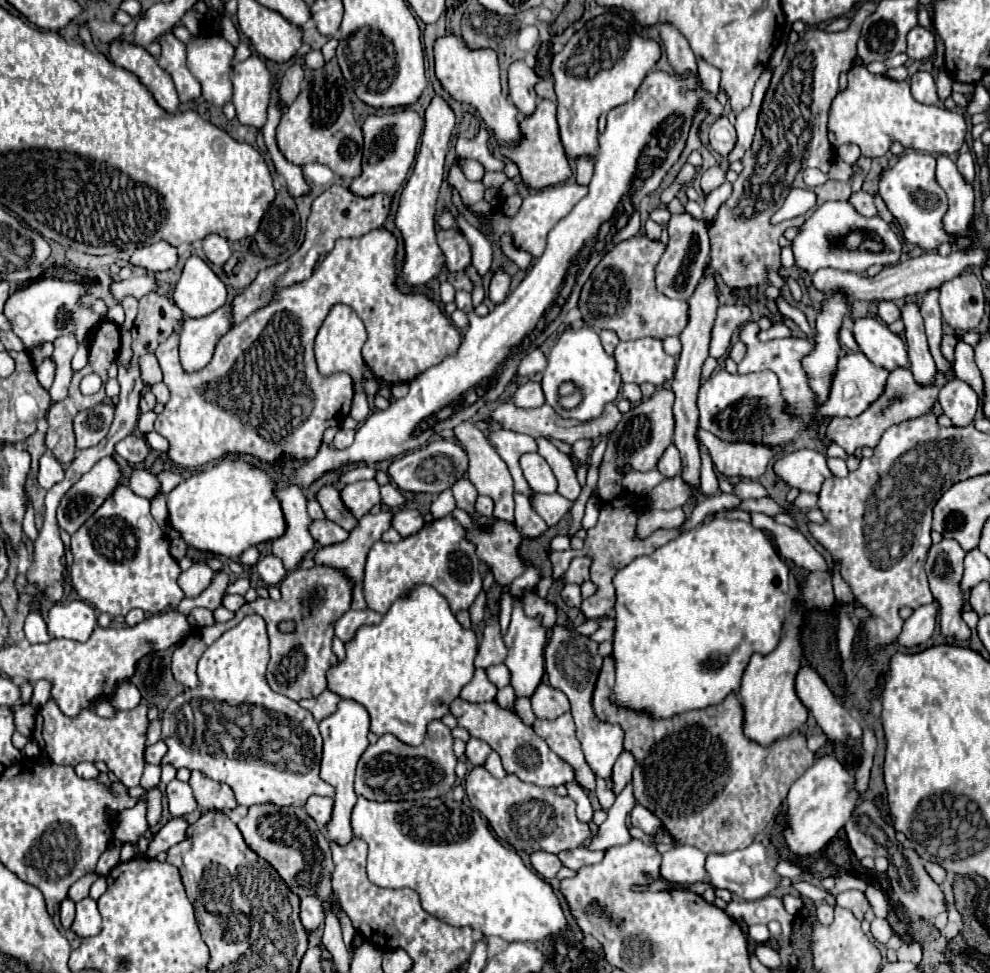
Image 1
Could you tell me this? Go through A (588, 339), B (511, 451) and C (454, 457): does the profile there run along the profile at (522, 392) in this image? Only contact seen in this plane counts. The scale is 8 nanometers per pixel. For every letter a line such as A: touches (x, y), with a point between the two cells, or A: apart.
A: touches (543, 393)
B: apart
C: apart

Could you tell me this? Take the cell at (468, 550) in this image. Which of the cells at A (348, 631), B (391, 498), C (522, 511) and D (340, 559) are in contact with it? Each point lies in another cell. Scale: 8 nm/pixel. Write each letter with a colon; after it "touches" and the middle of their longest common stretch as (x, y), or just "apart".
A: touches (375, 611)
B: apart
C: apart
D: touches (363, 573)

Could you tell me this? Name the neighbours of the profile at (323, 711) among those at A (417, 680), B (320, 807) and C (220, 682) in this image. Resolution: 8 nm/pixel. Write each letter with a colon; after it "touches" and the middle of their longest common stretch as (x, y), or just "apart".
A: touches (334, 692)
B: apart
C: touches (309, 712)

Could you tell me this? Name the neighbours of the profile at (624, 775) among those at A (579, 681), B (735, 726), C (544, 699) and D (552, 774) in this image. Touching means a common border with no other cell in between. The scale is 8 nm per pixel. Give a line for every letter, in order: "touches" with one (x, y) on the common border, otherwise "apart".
A: touches (615, 761)
B: touches (634, 762)
C: apart
D: apart

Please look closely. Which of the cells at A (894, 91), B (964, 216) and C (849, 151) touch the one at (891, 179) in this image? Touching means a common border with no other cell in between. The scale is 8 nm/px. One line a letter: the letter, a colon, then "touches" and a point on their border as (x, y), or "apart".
A: touches (922, 151)
B: touches (946, 200)
C: apart

